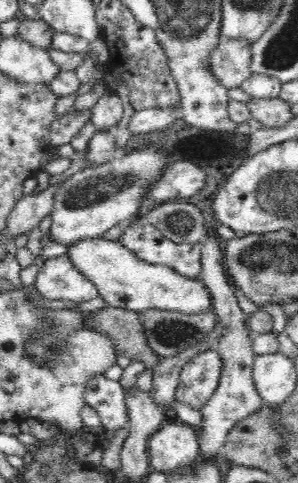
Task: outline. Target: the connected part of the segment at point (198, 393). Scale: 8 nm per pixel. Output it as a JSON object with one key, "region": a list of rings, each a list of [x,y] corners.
{"region":[[[210,349],[189,360],[181,369],[180,383],[174,396],[175,402],[201,411],[219,386],[223,370],[221,359],[220,352]]]}

